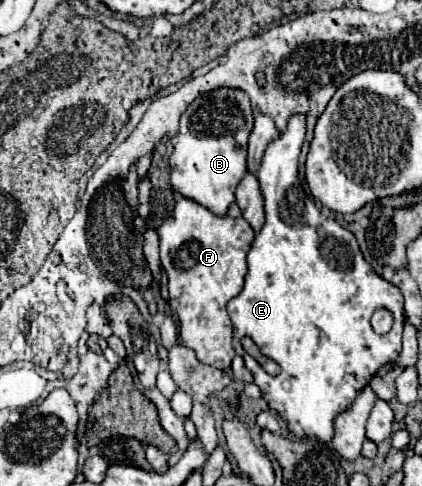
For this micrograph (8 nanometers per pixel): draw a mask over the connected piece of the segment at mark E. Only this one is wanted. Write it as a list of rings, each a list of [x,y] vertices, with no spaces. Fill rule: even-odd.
[[[302,116],[290,118],[286,132],[266,148],[262,158],[256,176],[264,196],[266,222],[248,252],[248,274],[244,290],[228,302],[228,314],[234,326],[234,350],[244,358],[244,364],[252,372],[254,384],[260,388],[262,398],[268,402],[270,410],[276,410],[286,420],[288,430],[298,440],[304,436],[314,436],[320,442],[330,442],[334,436],[336,416],[352,406],[356,394],[376,376],[380,366],[388,364],[400,354],[406,316],[400,288],[374,274],[350,230],[342,226],[326,226],[328,218],[300,186],[296,172],[300,146],[304,142],[304,122],[306,118]],[[378,308],[388,308],[394,312],[394,326],[384,336],[376,334],[370,326],[372,312]],[[242,336],[250,336],[266,358],[280,364],[282,370],[278,376],[266,374],[264,368],[260,368],[260,364],[244,352],[240,346]]]

